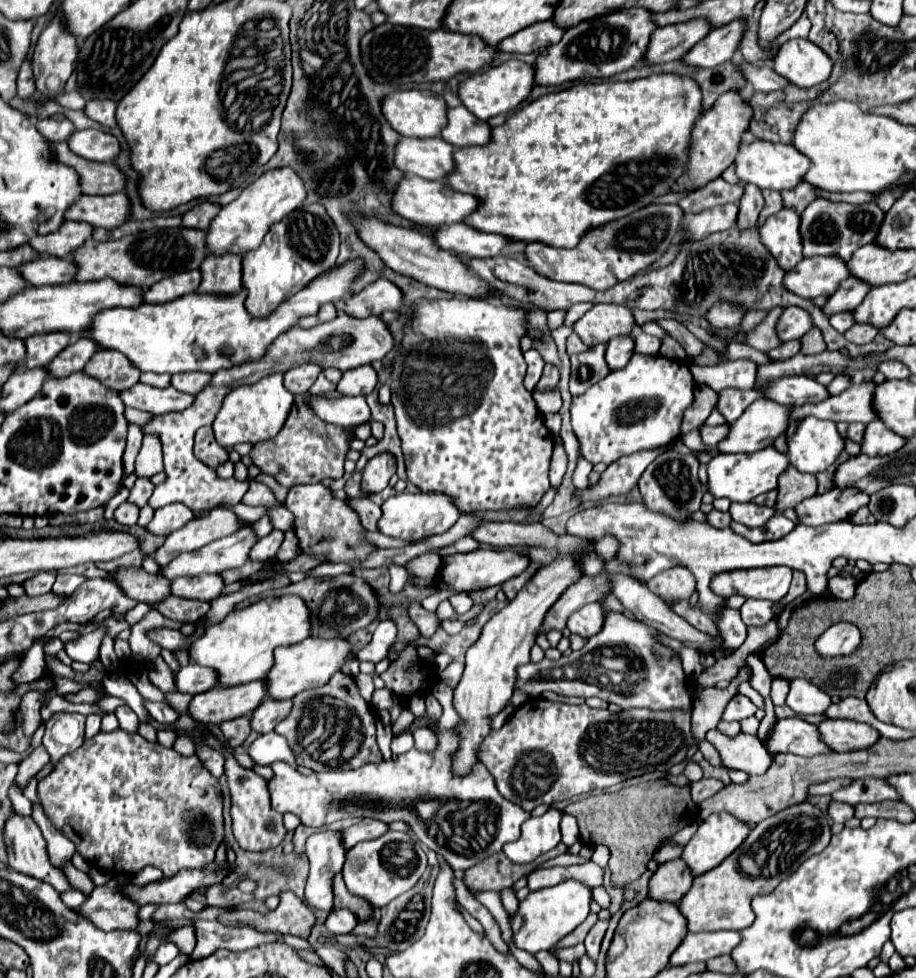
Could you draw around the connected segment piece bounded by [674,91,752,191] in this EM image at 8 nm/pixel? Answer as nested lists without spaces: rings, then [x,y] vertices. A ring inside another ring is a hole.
[[[728,91],[716,99],[716,103],[702,113],[692,129],[692,149],[690,149],[690,163],[686,173],[678,179],[674,191],[680,189],[700,189],[712,179],[720,177],[722,171],[734,161],[736,151],[742,143],[742,135],[748,131],[748,123],[752,121],[752,107],[738,91]]]

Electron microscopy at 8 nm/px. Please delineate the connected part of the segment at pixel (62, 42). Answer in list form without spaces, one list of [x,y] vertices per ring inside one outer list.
[[[58,13],[42,31],[32,55],[32,73],[36,89],[48,99],[60,95],[68,77],[74,71],[76,57],[76,39],[62,31]]]

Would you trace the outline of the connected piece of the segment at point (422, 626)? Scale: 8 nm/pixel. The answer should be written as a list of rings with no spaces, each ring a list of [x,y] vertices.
[[[417,602],[410,603],[408,615],[419,628],[421,635],[425,638],[432,637],[440,625],[436,614],[424,609]]]

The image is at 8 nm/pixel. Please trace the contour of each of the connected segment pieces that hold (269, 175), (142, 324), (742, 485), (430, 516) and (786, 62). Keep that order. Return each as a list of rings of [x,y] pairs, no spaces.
[[[290,167],[270,169],[262,173],[254,183],[250,183],[240,193],[238,199],[224,205],[222,211],[212,219],[208,227],[208,253],[216,253],[216,255],[226,251],[246,253],[260,247],[264,235],[268,233],[268,227],[280,221],[282,217],[286,217],[288,213],[292,213],[294,209],[298,209],[304,199],[306,199],[304,181]]]
[[[348,259],[348,263],[336,265],[336,267],[332,267],[332,271],[324,271],[324,275],[318,275],[314,279],[314,283],[308,283],[308,287],[304,287],[304,291],[298,291],[288,301],[284,301],[280,307],[276,307],[276,311],[272,311],[272,315],[268,315],[268,319],[252,319],[252,315],[248,315],[248,309],[244,307],[244,295],[248,291],[244,291],[244,289],[234,295],[188,293],[188,295],[182,295],[180,299],[174,299],[170,303],[160,303],[160,305],[142,303],[136,309],[114,307],[114,309],[102,311],[100,315],[96,315],[92,327],[86,331],[86,335],[90,339],[94,339],[102,349],[116,349],[116,351],[124,353],[140,371],[170,373],[170,375],[186,373],[186,371],[216,373],[218,369],[234,367],[246,359],[262,359],[268,345],[278,335],[282,335],[290,327],[298,325],[298,321],[302,317],[316,315],[316,311],[320,311],[320,307],[326,303],[336,303],[340,299],[350,297],[352,295],[350,287],[356,281],[356,275],[360,275],[360,271],[364,271],[364,267],[360,267],[360,259]]]
[[[774,447],[754,451],[752,455],[714,455],[708,463],[708,491],[714,497],[728,497],[730,501],[752,501],[756,495],[776,487],[778,475],[788,467],[788,455],[778,453]]]
[[[398,493],[390,497],[382,505],[382,517],[378,521],[380,533],[398,537],[404,541],[418,541],[426,535],[444,533],[448,531],[460,517],[460,511],[454,507],[454,501],[450,501],[450,495],[444,493]]]
[[[792,39],[778,49],[774,69],[792,85],[812,87],[828,79],[832,71],[832,61],[812,41]]]

